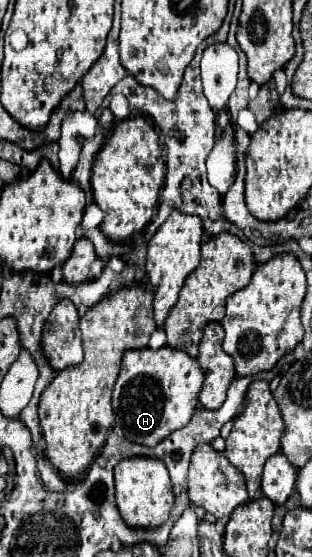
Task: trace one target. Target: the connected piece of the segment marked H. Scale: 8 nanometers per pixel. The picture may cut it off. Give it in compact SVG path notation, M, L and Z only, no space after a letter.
M162 347L158 351L152 349L136 349L136 351L126 351L122 359L122 369L114 385L112 393L112 405L114 405L114 425L122 429L124 437L132 443L140 443L146 447L154 447L160 441L164 441L172 431L182 429L184 425L190 423L194 409L198 405L198 393L204 383L204 373L198 365L196 359L192 359L186 351L172 349L172 347Z

